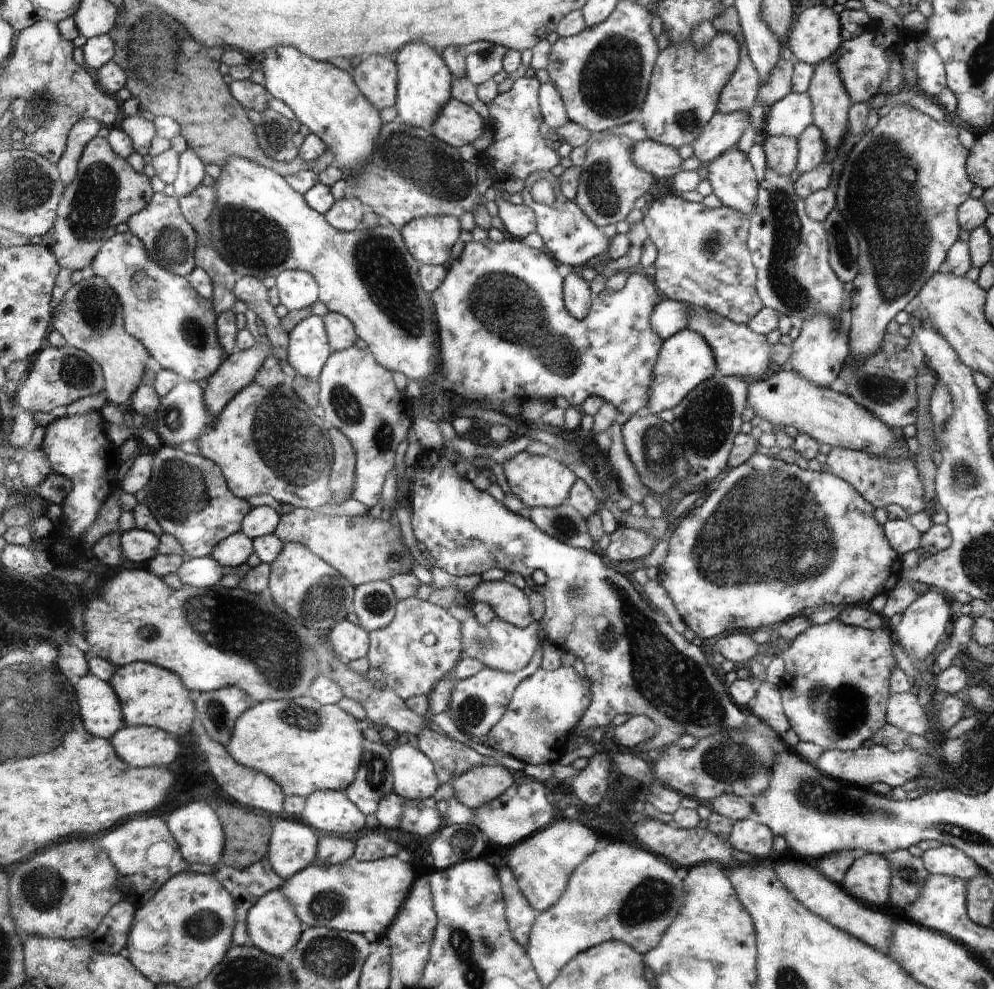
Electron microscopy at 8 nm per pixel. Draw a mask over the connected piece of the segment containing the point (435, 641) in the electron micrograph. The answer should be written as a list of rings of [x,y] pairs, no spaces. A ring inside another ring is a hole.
[[[415,596],[398,600],[392,622],[384,628],[370,631],[368,636],[366,658],[369,658],[370,668],[366,676],[388,686],[405,702],[412,696],[430,694],[438,678],[456,666],[464,650],[460,620],[447,609]]]

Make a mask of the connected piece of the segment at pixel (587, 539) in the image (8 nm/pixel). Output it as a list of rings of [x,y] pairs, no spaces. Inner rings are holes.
[[[568,499],[556,508],[532,508],[529,519],[544,534],[564,544],[587,551],[596,549],[596,543],[588,532],[587,520],[578,514],[572,504],[568,504]]]

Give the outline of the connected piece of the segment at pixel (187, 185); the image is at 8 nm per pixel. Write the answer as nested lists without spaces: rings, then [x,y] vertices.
[[[188,147],[181,156],[181,167],[178,180],[175,182],[175,192],[178,197],[186,196],[204,184],[207,174],[207,164],[200,158],[196,150]]]

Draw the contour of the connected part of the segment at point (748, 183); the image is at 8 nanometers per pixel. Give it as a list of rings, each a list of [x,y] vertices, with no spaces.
[[[730,148],[707,168],[713,195],[724,207],[750,216],[755,210],[759,184],[748,156],[738,148]]]

